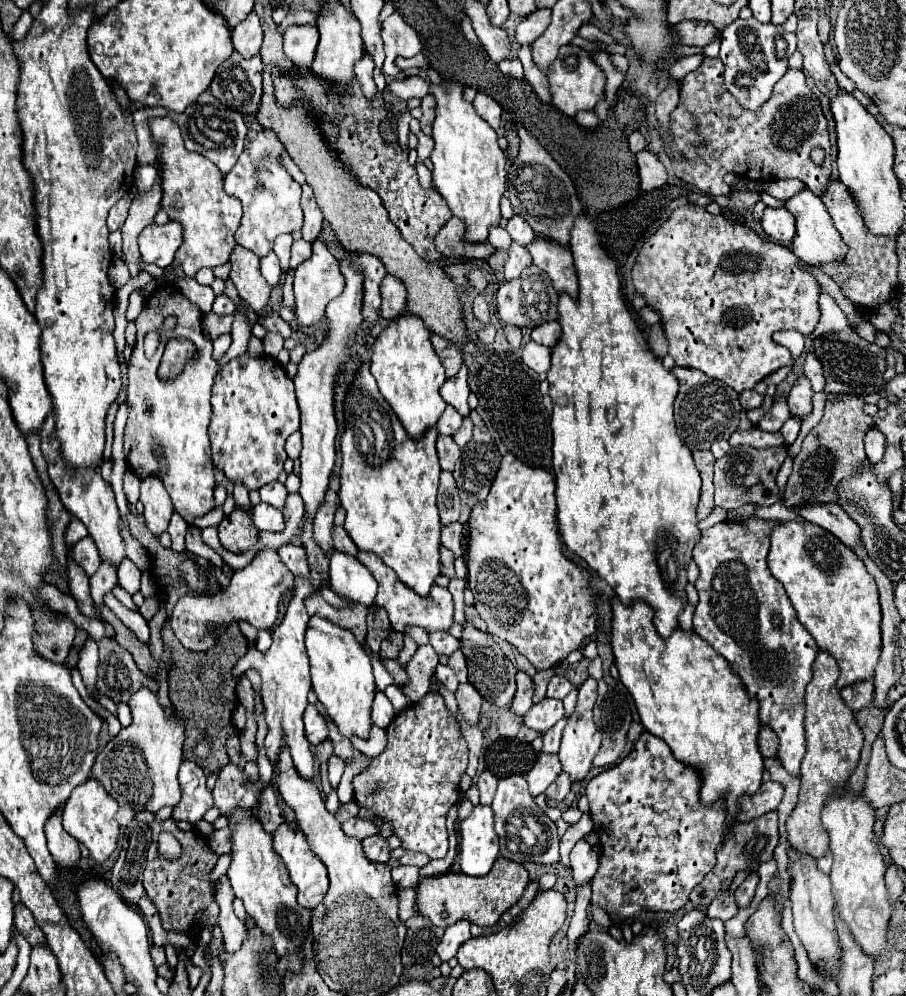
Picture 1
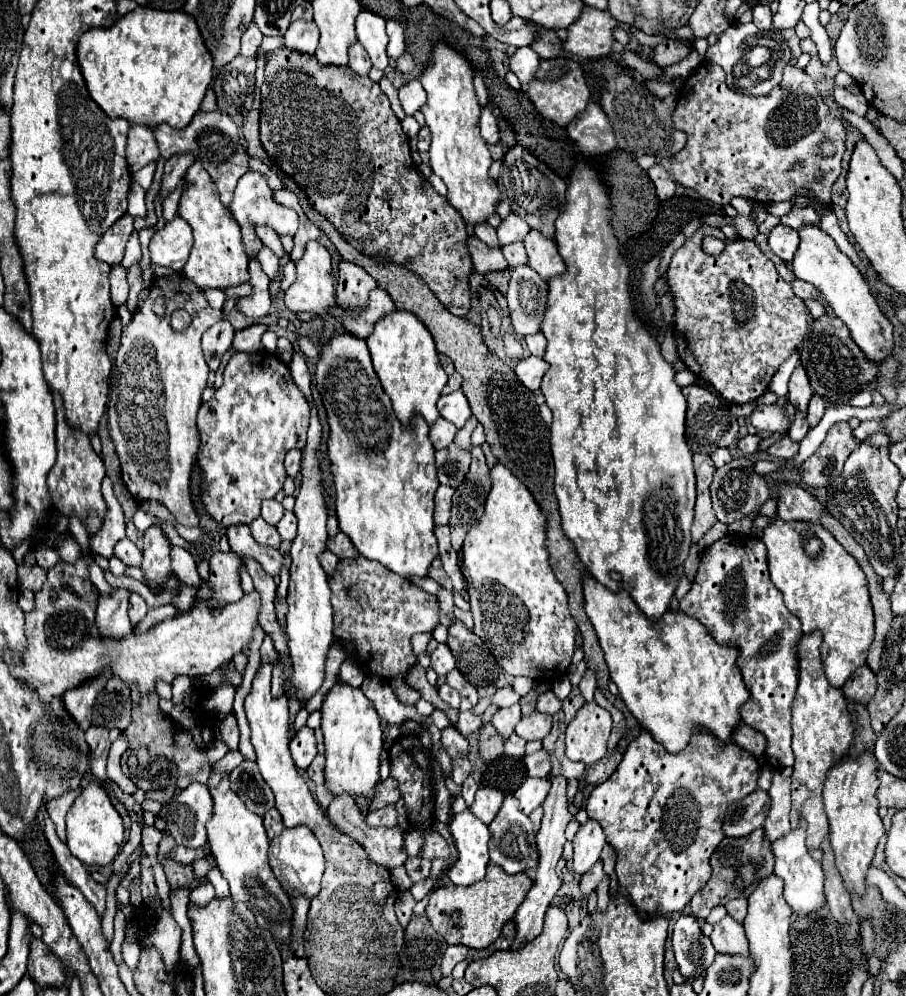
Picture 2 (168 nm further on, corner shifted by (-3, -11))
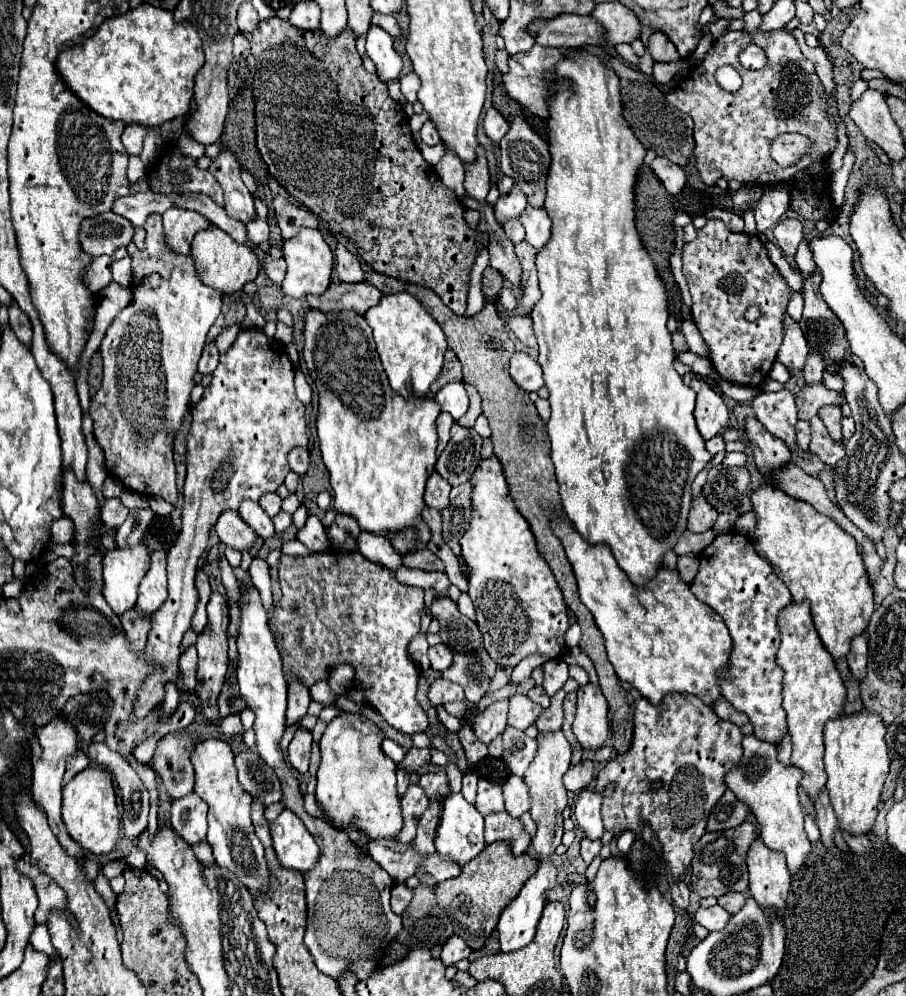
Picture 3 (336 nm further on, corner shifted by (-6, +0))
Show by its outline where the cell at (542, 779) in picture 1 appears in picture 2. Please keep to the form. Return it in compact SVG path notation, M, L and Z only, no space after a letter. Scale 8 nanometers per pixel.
M529 777L523 781L523 785L515 791L515 797L521 801L521 811L525 815L529 815L535 807L539 807L547 793L549 793L549 781L543 777L543 779L537 779L537 777Z

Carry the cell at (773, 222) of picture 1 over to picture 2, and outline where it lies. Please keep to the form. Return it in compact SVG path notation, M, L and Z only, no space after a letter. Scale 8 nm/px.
M777 225L769 233L769 247L773 249L775 255L779 255L785 263L789 263L797 251L799 245L799 235L795 229L787 225Z

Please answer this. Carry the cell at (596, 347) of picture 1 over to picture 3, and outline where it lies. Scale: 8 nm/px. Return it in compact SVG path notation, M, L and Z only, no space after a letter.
M576 50L568 56L564 56L556 70L552 72L556 76L566 76L564 80L570 82L568 88L558 88L548 98L548 150L550 150L550 172L546 180L546 202L544 208L552 220L552 236L550 242L536 254L536 266L538 266L538 278L540 278L540 290L542 298L536 302L536 306L530 312L530 318L534 322L534 336L538 340L538 364L544 370L544 384L550 390L550 406L552 416L548 420L548 436L552 440L552 462L556 470L556 480L560 484L560 500L566 516L572 520L574 528L582 534L582 538L590 544L608 544L618 566L628 574L628 578L636 586L644 586L650 582L650 578L658 572L658 564L662 562L664 552L672 550L678 542L680 534L686 528L688 510L690 510L690 486L700 470L708 466L712 460L712 454L704 448L704 438L698 434L696 422L694 422L694 400L696 394L690 386L684 386L682 376L674 370L674 350L672 350L672 336L666 328L668 322L668 294L666 286L660 280L656 272L656 264L648 256L646 248L640 242L640 234L636 230L636 212L634 212L634 182L636 176L644 164L646 148L634 138L634 132L630 126L626 126L626 120L622 118L622 96L620 96L620 80L616 72L604 64L598 56Z

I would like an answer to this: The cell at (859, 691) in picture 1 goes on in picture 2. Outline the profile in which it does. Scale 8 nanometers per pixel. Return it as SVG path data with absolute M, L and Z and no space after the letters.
M865 665L865 667L857 669L841 689L847 699L853 699L855 703L867 705L867 701L871 701L871 697L875 695L875 689L877 689L875 673Z

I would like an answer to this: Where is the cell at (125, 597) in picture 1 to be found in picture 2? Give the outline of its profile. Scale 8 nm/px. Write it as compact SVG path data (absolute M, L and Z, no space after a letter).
M88 558L88 561L92 562L90 563L89 572L94 586L101 594L111 595L114 589L105 580L103 570L92 559Z

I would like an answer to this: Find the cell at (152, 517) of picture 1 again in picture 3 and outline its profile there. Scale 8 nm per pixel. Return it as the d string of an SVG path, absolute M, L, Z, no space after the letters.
M156 550L156 552L152 552L150 558L152 558L150 570L146 572L144 580L140 582L138 602L134 606L142 618L152 616L154 610L158 610L158 606L162 606L162 602L166 602L166 598L168 598L168 588L166 588L168 556L164 550Z

